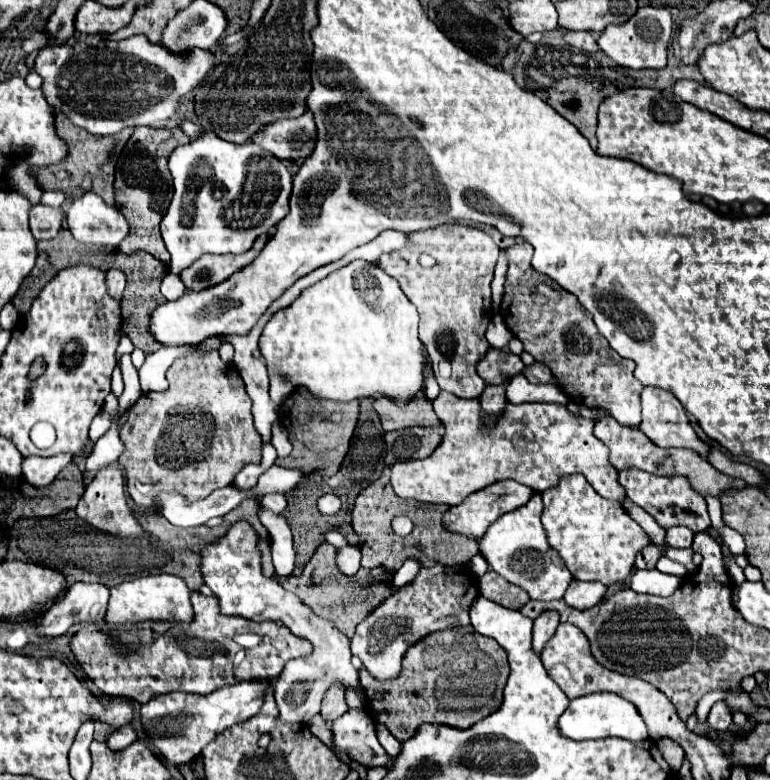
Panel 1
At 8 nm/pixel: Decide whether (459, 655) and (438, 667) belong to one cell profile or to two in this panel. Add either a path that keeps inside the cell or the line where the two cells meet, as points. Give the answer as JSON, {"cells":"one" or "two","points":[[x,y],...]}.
{"cells":"one","points":[[448,663]]}

